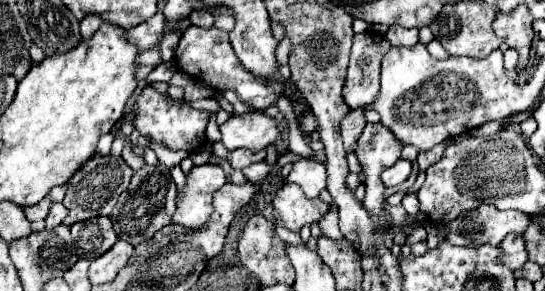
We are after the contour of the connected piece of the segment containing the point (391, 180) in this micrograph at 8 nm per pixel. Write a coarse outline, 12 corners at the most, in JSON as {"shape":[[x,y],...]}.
{"shape":[[397,160],[381,174],[387,186],[403,184],[411,174],[409,160]]}

